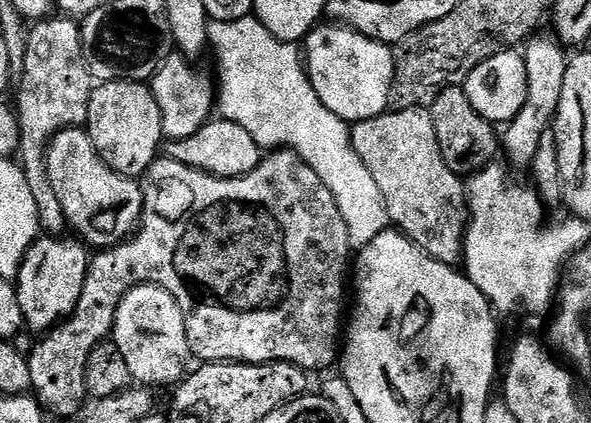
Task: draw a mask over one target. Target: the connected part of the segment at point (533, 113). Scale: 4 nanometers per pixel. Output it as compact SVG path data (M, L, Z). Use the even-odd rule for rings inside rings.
M535 34L525 41L522 57L524 58L524 66L528 66L528 98L524 102L520 114L516 114L516 118L512 118L510 123L505 125L500 136L501 151L504 156L506 152L507 158L510 159L508 161L509 167L514 170L518 170L517 168L529 169L533 165L536 152L540 150L540 138L545 132L551 131L554 123L554 116L560 106L560 90L564 90L564 73L568 71L567 49L559 44L553 35L542 35Z

